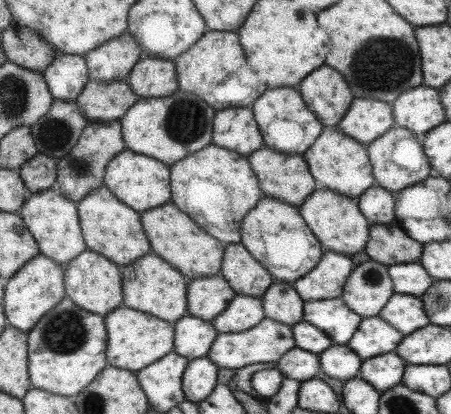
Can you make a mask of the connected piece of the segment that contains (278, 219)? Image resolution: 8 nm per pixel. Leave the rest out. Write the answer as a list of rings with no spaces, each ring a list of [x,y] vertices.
[[[262,195],[259,202],[241,220],[240,242],[263,266],[274,281],[291,283],[311,271],[323,253],[323,247],[311,233],[297,207]]]

